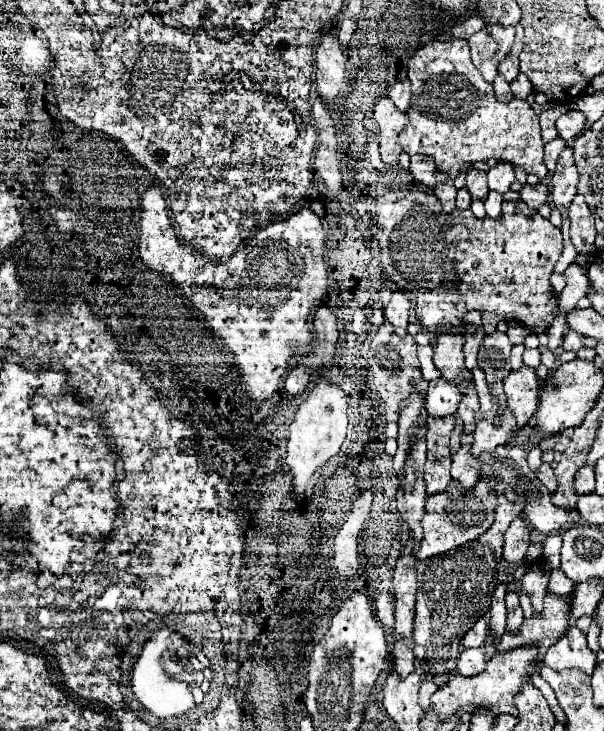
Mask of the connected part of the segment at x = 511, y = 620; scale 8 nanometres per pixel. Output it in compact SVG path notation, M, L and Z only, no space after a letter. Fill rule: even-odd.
M510 591L510 593L506 595L506 607L508 607L508 629L510 629L510 631L516 631L516 629L520 627L522 619L524 619L516 591Z

